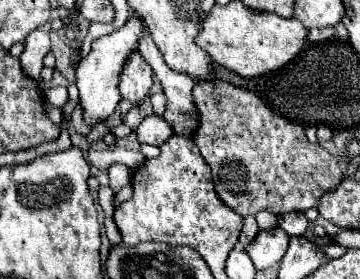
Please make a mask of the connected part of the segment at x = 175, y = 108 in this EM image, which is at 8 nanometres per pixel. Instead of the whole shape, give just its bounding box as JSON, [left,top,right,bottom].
[140,32,200,136]

